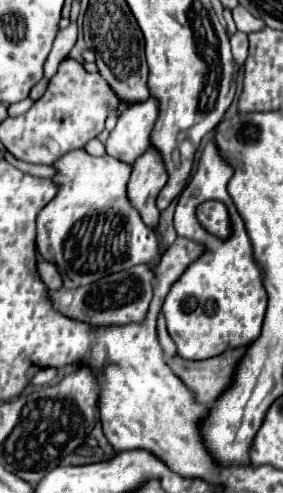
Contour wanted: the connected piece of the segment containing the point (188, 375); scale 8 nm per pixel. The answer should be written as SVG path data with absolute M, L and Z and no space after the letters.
M246 347L228 349L226 353L204 361L184 361L182 357L174 357L168 365L182 379L182 383L196 393L200 403L214 405L214 401L232 385L236 365L244 353Z

